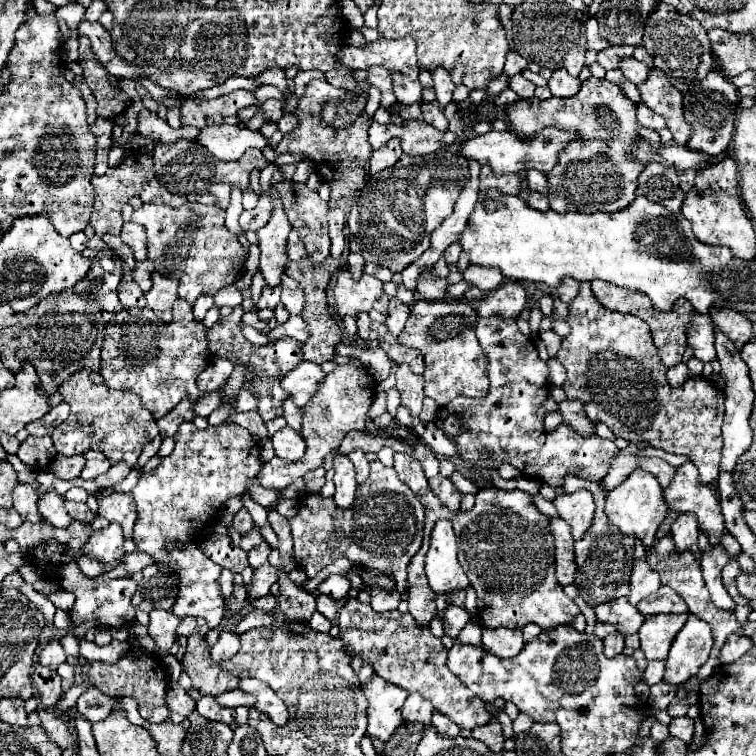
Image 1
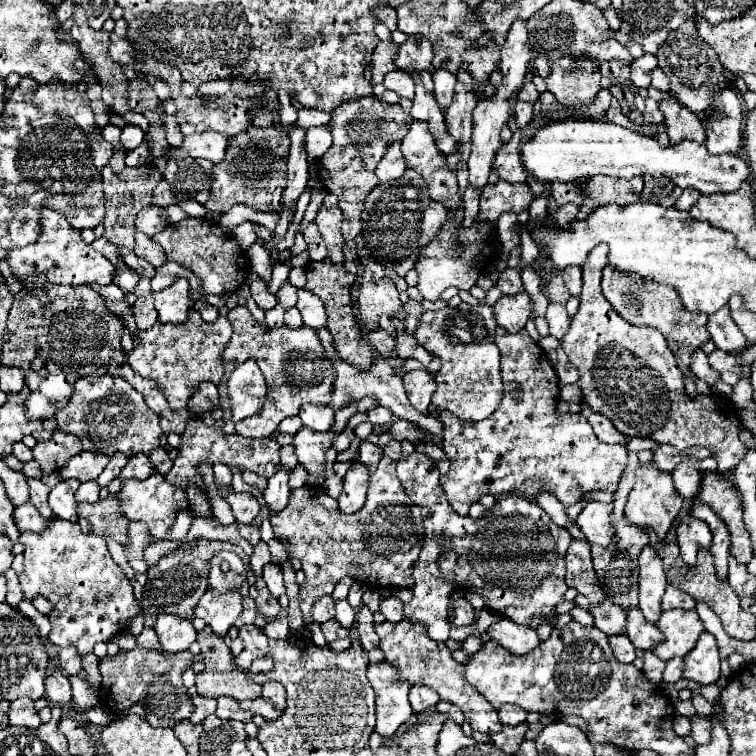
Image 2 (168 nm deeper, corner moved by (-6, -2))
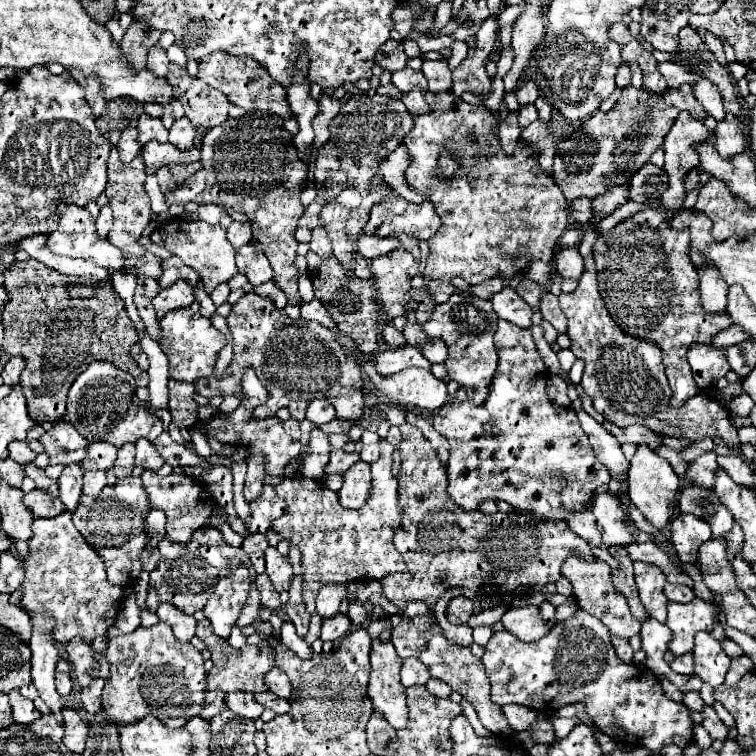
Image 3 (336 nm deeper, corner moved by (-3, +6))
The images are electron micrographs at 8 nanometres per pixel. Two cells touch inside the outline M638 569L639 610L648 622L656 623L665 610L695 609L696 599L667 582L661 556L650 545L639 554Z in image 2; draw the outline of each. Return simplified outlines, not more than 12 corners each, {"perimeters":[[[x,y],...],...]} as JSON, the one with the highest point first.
{"perimeters":[[[638,556],[639,610],[656,623],[669,584],[661,556]],[[668,584],[662,595],[663,611],[692,610],[696,601],[688,593]]]}

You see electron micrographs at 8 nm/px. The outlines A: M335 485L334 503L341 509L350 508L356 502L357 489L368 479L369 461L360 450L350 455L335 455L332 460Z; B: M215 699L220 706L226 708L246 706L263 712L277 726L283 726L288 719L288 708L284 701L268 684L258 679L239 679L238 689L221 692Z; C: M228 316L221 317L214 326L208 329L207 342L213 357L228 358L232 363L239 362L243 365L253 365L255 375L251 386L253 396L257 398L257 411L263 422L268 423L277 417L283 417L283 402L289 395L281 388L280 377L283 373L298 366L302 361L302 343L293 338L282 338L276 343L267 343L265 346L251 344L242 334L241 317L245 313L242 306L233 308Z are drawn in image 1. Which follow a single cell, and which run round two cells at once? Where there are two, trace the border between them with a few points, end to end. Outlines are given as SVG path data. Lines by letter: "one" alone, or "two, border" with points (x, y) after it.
A: two, border (348, 455), (347, 457), (354, 468), (356, 480), (359, 483)
B: two, border (238, 689), (247, 691), (252, 695), (254, 698), (252, 707)
C: one

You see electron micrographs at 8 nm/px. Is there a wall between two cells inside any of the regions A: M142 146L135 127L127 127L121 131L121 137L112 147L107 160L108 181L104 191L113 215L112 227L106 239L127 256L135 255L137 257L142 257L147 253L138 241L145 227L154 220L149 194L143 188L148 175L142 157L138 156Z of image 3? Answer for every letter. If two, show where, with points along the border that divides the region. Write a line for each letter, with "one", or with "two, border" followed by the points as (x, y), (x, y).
A: two, border (115, 146), (119, 158), (124, 163), (138, 156)

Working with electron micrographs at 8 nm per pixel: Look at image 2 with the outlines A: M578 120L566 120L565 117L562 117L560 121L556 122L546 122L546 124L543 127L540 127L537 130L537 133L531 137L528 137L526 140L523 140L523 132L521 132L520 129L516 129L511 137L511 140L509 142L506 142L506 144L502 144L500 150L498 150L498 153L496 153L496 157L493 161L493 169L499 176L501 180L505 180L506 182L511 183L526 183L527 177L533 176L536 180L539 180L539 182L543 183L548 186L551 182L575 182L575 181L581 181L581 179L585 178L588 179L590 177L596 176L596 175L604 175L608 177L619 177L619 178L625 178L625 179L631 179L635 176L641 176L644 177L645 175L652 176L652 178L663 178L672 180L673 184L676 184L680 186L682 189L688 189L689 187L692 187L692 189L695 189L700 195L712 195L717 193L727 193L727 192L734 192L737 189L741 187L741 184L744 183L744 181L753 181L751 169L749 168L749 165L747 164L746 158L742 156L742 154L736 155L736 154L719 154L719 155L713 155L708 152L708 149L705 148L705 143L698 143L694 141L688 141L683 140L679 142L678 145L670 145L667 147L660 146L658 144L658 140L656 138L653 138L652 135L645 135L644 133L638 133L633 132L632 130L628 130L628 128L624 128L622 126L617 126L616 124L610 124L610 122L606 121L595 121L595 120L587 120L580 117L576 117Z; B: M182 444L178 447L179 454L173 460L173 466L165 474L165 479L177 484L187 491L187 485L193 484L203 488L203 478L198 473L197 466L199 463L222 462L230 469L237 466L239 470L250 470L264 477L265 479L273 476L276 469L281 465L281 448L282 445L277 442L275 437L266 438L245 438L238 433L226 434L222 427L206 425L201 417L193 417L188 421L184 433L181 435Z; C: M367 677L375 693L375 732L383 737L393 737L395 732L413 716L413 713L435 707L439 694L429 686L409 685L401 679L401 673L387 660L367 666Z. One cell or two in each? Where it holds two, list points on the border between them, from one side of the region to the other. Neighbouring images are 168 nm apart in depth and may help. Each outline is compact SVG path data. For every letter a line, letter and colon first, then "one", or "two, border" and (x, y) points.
A: two, border (524, 140), (520, 145), (519, 155), (520, 163), (528, 174)
B: one
C: two, border (411, 685), (408, 691), (408, 700), (413, 712)

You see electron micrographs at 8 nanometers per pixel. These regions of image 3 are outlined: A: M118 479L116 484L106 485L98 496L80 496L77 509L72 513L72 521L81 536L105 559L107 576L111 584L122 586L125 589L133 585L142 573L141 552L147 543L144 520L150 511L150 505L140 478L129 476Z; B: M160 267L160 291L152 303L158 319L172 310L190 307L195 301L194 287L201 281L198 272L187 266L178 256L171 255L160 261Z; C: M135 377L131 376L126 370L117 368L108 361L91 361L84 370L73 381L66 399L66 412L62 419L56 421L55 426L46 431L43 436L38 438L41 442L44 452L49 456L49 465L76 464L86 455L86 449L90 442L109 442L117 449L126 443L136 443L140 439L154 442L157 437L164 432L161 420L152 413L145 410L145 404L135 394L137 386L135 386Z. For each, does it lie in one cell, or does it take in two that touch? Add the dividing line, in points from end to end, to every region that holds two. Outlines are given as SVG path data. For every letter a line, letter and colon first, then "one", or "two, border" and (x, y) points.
A: one
B: two, border (194, 286), (187, 279), (180, 278), (160, 289)
C: two, border (61, 419), (70, 422), (89, 443)

